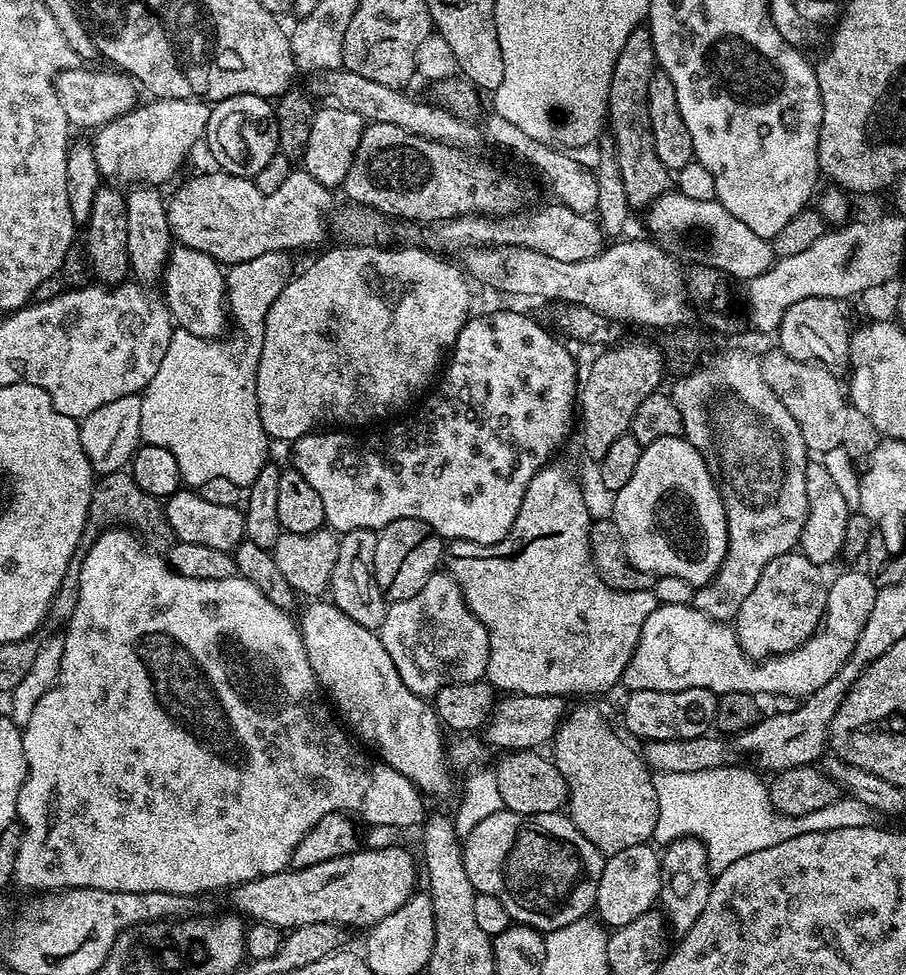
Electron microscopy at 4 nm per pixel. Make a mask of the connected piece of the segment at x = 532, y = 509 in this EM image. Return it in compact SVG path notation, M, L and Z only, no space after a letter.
M549 462L530 478L528 489L524 495L522 506L518 510L518 518L514 518L514 526L502 538L493 544L479 544L478 542L466 542L465 540L454 540L447 545L442 557L443 567L452 575L454 582L458 582L460 593L464 595L464 601L468 609L486 626L488 631L488 641L491 650L488 652L488 671L486 673L487 683L493 689L504 694L519 694L522 696L563 696L567 697L568 692L604 692L607 688L619 685L624 679L624 671L630 662L630 658L636 649L638 638L642 634L642 626L646 618L658 607L656 592L652 590L634 590L633 592L619 592L606 582L596 572L596 567L590 554L590 542L588 541L588 531L592 525L593 518L587 513L586 505L583 502L583 494L580 489L579 479L564 464Z

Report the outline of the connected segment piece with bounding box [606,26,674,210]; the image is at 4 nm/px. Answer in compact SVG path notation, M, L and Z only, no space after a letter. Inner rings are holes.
M646 26L638 27L632 31L630 38L626 38L626 46L622 46L618 62L614 62L606 117L606 124L616 147L622 186L626 186L628 205L633 210L647 209L657 196L664 195L674 184L670 169L662 166L662 158L658 158L658 150L654 150L654 134L650 126L648 95L650 78L656 71L658 71L656 51L650 30Z

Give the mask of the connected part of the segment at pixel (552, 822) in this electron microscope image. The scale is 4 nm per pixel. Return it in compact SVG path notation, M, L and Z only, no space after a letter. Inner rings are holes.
M501 810L482 818L463 841L466 874L477 892L490 894L506 906L509 921L525 924L545 934L585 919L595 909L598 878L602 878L605 855L575 828L568 814L539 812L533 816Z

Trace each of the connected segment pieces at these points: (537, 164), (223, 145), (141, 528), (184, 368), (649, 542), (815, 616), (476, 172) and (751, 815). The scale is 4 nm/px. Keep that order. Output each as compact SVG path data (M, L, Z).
M489 111L483 117L482 134L486 140L520 156L524 161L532 164L538 171L547 176L549 184L555 194L553 196L559 203L574 210L575 213L591 215L597 206L598 188L595 173L588 169L576 159L570 157L569 153L554 146L542 143L536 138L530 138L530 134L525 134L514 123L509 122L495 112Z
M252 94L219 100L211 107L204 140L221 171L254 178L279 151L275 107L267 97Z
M121 470L100 476L92 486L90 510L86 518L86 526L82 530L82 538L78 542L76 553L72 556L70 566L62 578L60 590L56 594L55 603L58 608L60 604L64 614L70 614L74 610L74 606L78 606L80 563L83 562L84 556L88 553L88 547L100 537L101 532L117 526L134 530L141 545L157 554L167 553L174 543L174 537L164 513L163 503L157 497L143 492L138 486L138 482L134 482L131 471Z
M272 252L231 265L226 272L226 307L234 325L231 329L232 336L230 332L223 338L207 340L198 338L198 334L190 334L185 328L176 328L154 378L150 378L150 382L144 387L141 395L141 441L162 446L162 450L170 450L170 454L174 454L178 462L180 478L185 485L199 486L202 482L210 482L210 478L230 478L230 482L247 486L254 482L254 478L258 478L258 470L269 463L270 438L262 426L258 410L256 371L262 354L266 314L270 314L274 298L282 294L294 272L288 260L291 260L289 253Z
M675 436L658 438L658 442L643 445L641 458L630 482L621 489L615 489L615 494L611 519L616 521L618 534L622 534L624 552L635 568L651 572L657 578L673 576L676 580L685 580L691 586L705 584L714 578L728 549L728 523L714 478L702 454L694 450L689 440Z
M797 551L779 555L766 564L758 583L742 602L732 621L743 652L753 659L767 659L796 649L823 623L828 589L821 567Z
M368 124L362 134L361 142L358 144L357 152L353 154L353 162L350 163L350 170L346 173L346 178L342 185L342 192L345 192L345 194L356 203L356 206L363 206L365 209L371 210L373 213L379 214L381 217L401 216L404 220L421 220L422 223L429 224L429 226L445 220L456 220L460 216L486 216L489 218L499 218L502 216L517 215L517 213L523 209L520 208L524 204L523 186L520 185L510 173L503 172L502 169L495 168L492 164L483 164L478 157L472 155L476 154L469 154L463 148L451 148L442 142L427 140L418 134L410 134L398 126L390 126L389 124Z
M736 767L698 770L694 774L655 773L652 777L658 800L655 843L667 846L680 837L696 837L705 846L711 871L717 873L726 870L730 862L754 854L754 850L766 850L778 842L798 838L798 834L850 830L850 826L870 828L877 823L875 810L847 794L830 802L830 806L822 806L822 810L810 810L810 814L778 814L768 794L768 784L760 781L761 773Z

